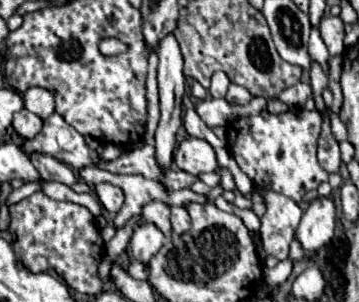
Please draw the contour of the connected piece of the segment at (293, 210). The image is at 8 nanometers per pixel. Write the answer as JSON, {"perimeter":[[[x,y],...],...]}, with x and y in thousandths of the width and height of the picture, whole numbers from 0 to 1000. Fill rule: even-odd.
{"perimeter":[[[733,629],[733,649],[744,656],[744,702],[727,722],[733,821],[772,861],[794,861],[805,848],[799,828],[844,702],[822,669],[811,669],[805,656],[783,656],[755,629],[744,642]]]}

